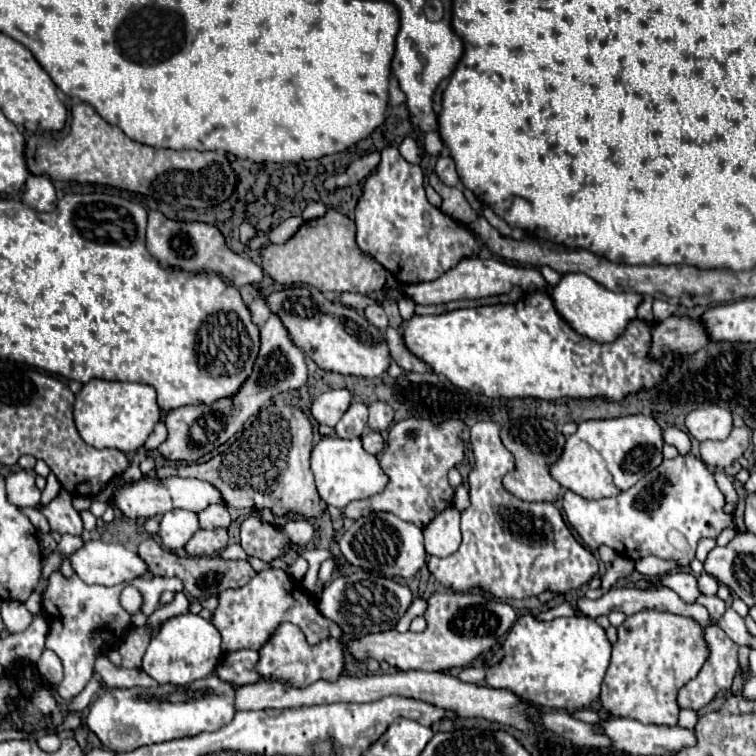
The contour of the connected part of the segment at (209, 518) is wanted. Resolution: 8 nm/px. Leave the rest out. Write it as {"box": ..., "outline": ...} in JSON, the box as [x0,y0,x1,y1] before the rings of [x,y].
{"box":[198,505,232,529],"outline":[[[210,505],[206,507],[204,511],[198,513],[198,519],[200,519],[200,527],[202,529],[228,529],[232,519],[228,515],[228,511],[222,507],[222,505]]]}

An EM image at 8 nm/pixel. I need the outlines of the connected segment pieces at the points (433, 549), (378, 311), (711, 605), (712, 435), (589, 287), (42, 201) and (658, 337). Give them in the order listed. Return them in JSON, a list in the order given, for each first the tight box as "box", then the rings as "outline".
[{"box":[424,505,460,557],"outline":[[[454,505],[444,509],[424,527],[424,547],[428,555],[448,557],[450,547],[458,547],[460,541],[460,511]]]},{"box":[364,305,388,329],"outline":[[[368,305],[366,309],[364,309],[364,313],[366,313],[366,319],[372,323],[372,325],[376,325],[378,329],[386,329],[388,327],[388,317],[386,317],[386,313],[384,313],[384,309],[380,307],[380,305]]]},{"box":[706,595,726,625],"outline":[[[716,595],[714,597],[706,597],[706,609],[710,611],[710,617],[712,617],[712,625],[716,625],[716,617],[720,617],[720,613],[724,613],[726,605],[722,599],[718,599]]]},{"box":[686,405,732,441],"outline":[[[718,405],[694,409],[686,417],[686,429],[698,441],[724,439],[732,431],[732,413],[728,413],[728,409],[720,409]]]},{"box":[552,273,642,343],"outline":[[[566,273],[562,281],[554,287],[552,291],[554,305],[558,313],[584,337],[598,341],[598,343],[608,343],[614,341],[626,325],[636,319],[636,307],[642,301],[642,295],[638,293],[612,293],[592,281],[584,273]]]},{"box":[22,175,58,211],"outline":[[[30,175],[22,201],[34,211],[54,211],[58,199],[52,181],[46,175]]]},{"box":[652,315,708,359],"outline":[[[672,315],[660,321],[652,333],[652,357],[666,359],[670,353],[696,353],[708,343],[708,333],[704,333],[700,319],[692,319],[688,315]]]}]

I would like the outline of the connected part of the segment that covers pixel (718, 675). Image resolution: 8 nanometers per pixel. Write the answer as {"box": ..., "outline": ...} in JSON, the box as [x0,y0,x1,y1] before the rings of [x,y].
{"box":[678,627,738,711],"outline":[[[706,627],[706,643],[710,647],[710,659],[706,661],[706,665],[702,667],[698,677],[692,679],[690,683],[686,683],[680,689],[680,693],[678,693],[680,709],[700,711],[708,703],[712,703],[718,693],[724,693],[724,691],[728,691],[732,687],[732,679],[734,679],[734,675],[738,671],[738,645],[720,627]]]}

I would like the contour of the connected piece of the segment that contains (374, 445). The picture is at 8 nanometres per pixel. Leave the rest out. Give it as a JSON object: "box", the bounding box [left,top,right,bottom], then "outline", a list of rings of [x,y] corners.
{"box":[362,431,384,455],"outline":[[[368,431],[364,437],[362,437],[362,445],[364,445],[364,451],[370,453],[370,455],[378,455],[382,449],[384,449],[384,439],[378,431]]]}

